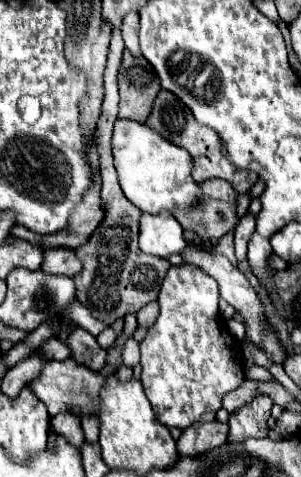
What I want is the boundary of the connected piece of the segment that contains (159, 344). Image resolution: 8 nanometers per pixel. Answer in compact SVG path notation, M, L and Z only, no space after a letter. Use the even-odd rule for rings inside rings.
M191 264L171 266L159 292L159 306L161 314L141 342L141 384L153 406L153 412L167 428L175 426L181 430L199 420L215 420L223 394L239 388L239 384L245 380L241 342L229 334L219 316L219 284L215 284L215 280L211 280L211 276L207 276L201 268Z

